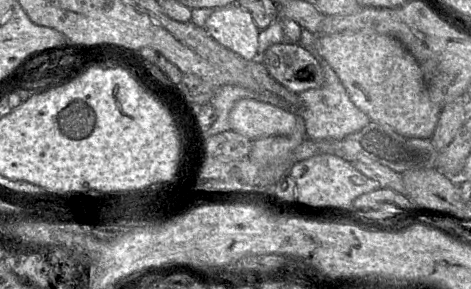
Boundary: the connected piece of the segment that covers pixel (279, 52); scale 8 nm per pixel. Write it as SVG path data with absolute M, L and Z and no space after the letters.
M299 43L272 45L263 55L263 64L277 82L294 93L318 89L325 82L321 65Z

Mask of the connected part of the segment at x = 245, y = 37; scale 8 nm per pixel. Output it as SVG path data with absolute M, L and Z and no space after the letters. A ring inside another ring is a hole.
M239 5L215 9L206 21L205 29L218 43L244 59L256 58L260 30L252 15Z

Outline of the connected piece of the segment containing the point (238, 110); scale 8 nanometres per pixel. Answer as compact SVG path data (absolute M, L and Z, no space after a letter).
M241 99L229 114L230 129L251 141L268 136L289 135L295 127L297 114L272 104Z

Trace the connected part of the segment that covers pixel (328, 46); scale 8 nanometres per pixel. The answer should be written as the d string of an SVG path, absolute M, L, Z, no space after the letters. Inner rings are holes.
M376 32L318 35L316 52L337 74L351 101L367 114L371 121L388 125L406 137L431 138L438 123L441 107L431 100L417 60L399 40Z

